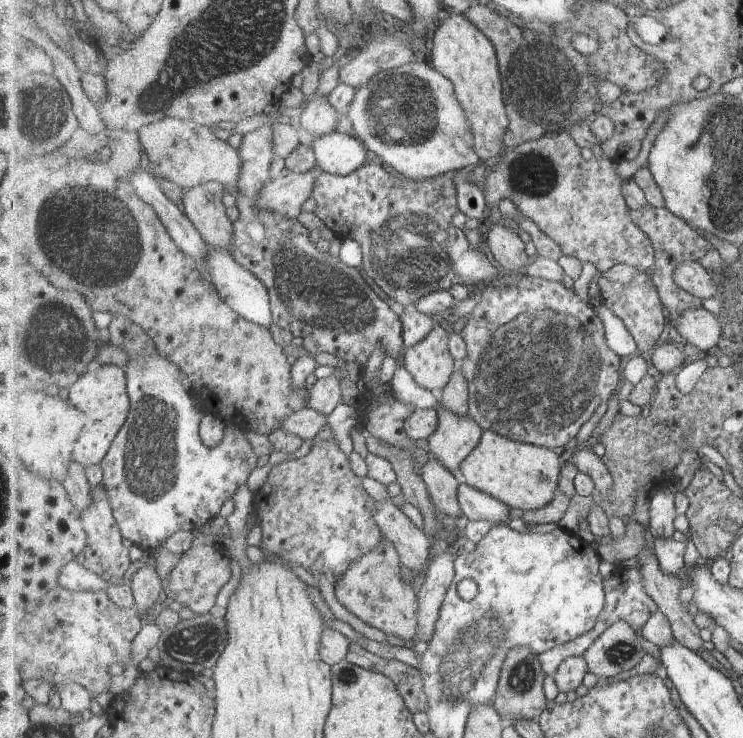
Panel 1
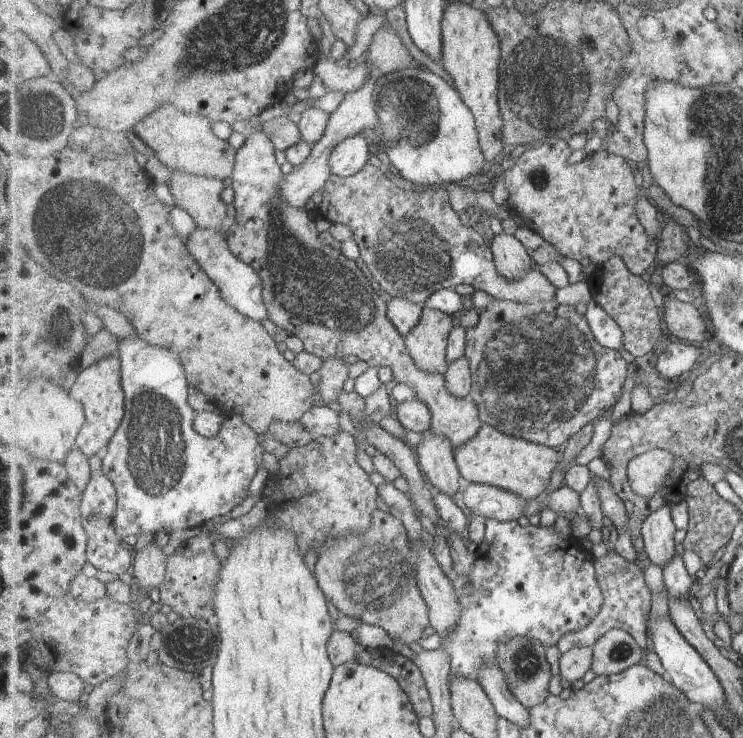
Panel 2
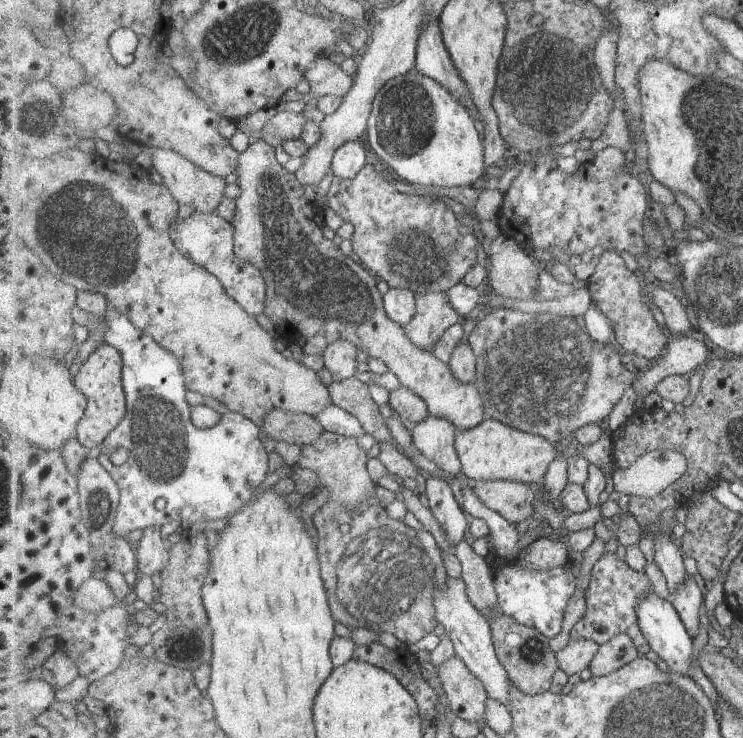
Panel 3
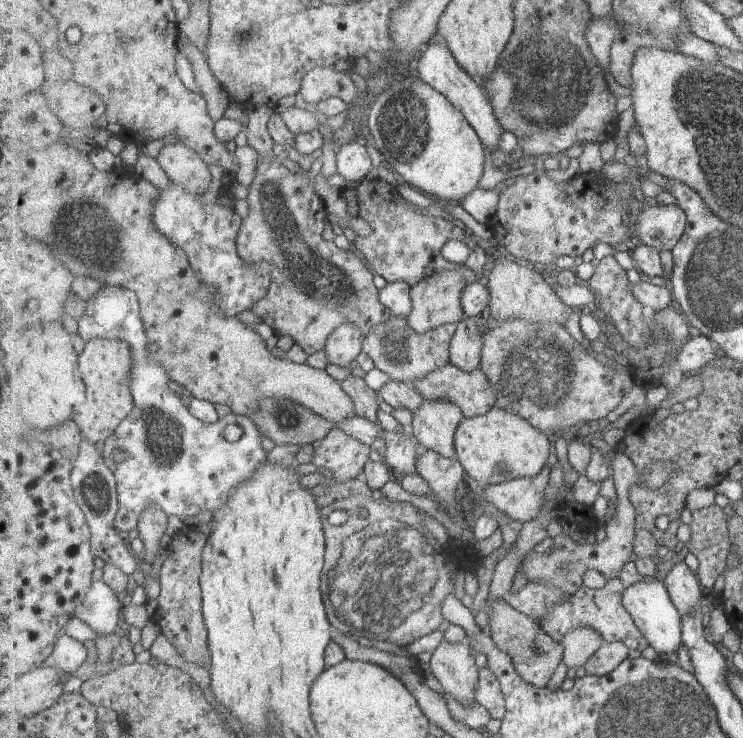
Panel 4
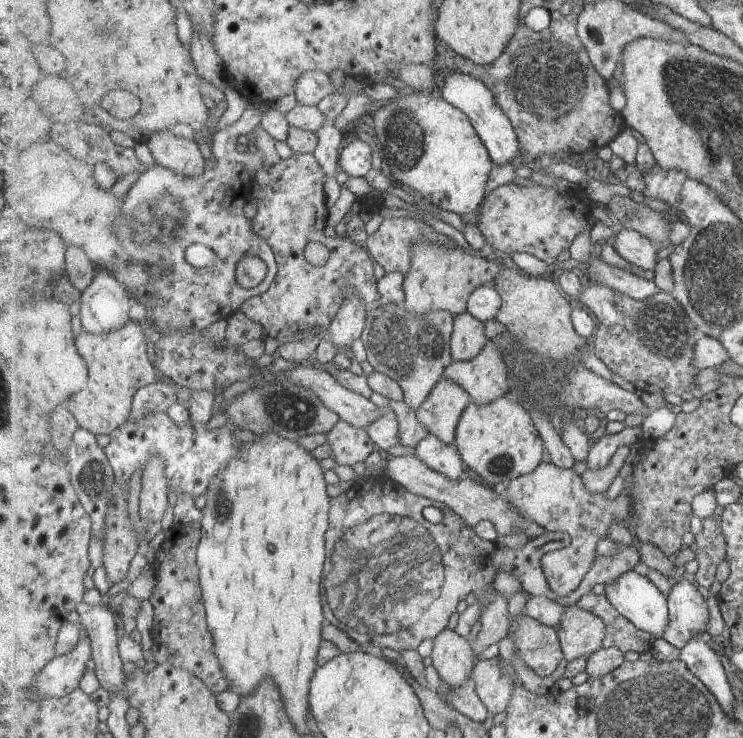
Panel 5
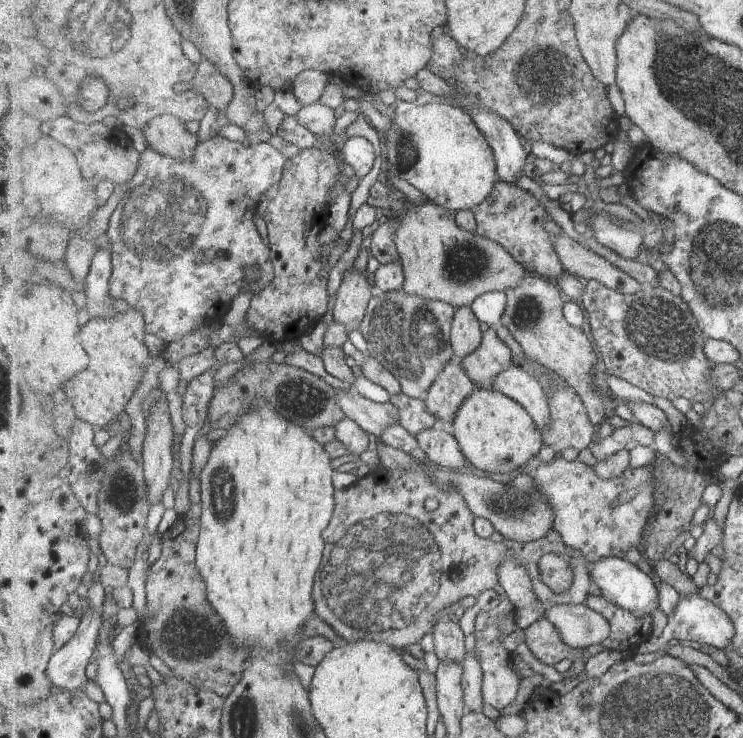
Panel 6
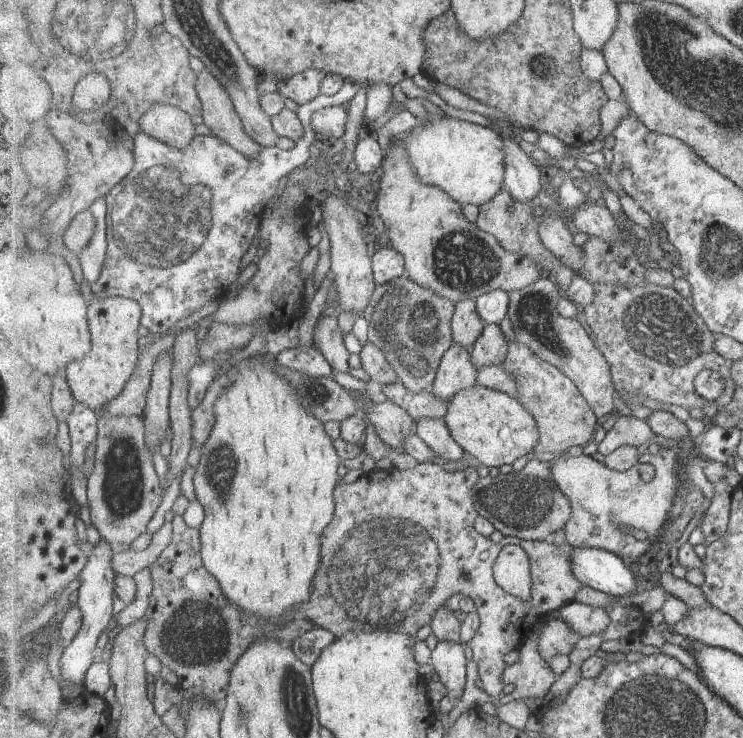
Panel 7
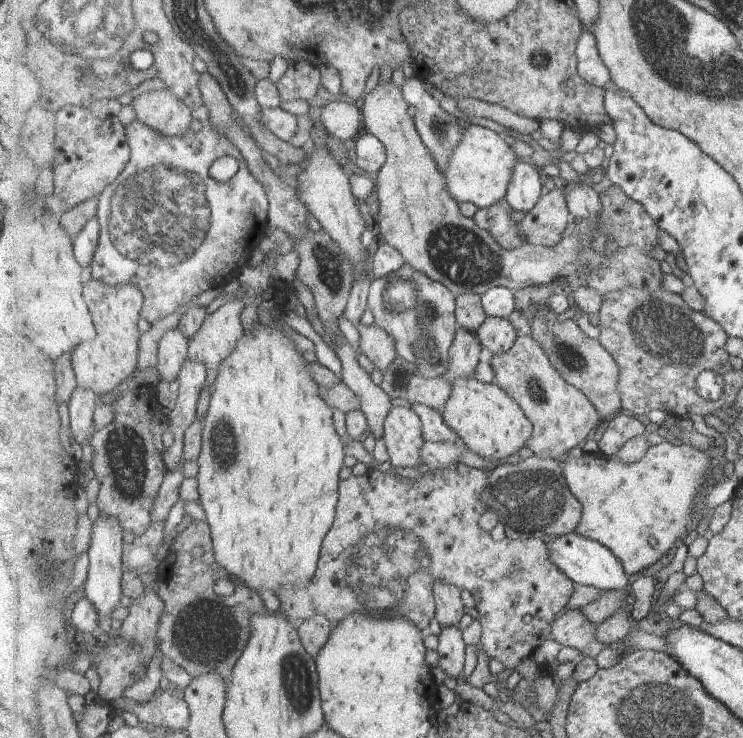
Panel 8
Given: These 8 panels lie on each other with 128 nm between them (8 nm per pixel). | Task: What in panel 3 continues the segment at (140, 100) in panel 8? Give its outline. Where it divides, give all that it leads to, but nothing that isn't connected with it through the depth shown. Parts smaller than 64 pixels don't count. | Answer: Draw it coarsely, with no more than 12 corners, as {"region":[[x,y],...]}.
{"region":[[153,148],[152,165],[172,196],[217,212],[225,180],[173,150]]}

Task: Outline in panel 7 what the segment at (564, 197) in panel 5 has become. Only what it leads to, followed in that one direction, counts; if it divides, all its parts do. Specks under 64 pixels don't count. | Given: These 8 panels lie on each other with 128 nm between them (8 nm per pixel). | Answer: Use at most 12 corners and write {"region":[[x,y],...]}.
{"region":[[504,186],[476,226],[508,252],[533,256],[565,295],[574,273],[543,246],[536,200]]}

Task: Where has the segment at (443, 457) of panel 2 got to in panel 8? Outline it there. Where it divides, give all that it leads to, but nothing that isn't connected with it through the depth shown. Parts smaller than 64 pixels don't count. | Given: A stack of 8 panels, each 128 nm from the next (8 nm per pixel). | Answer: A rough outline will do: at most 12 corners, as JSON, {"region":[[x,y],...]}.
{"region":[[461,327],[449,351],[451,383],[471,378],[486,357],[479,336]]}

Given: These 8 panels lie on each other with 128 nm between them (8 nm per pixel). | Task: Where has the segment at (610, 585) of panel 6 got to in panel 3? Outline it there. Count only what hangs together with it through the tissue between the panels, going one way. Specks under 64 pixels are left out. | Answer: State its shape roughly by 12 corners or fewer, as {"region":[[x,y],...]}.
{"region":[[671,599],[637,606],[645,639],[668,671],[692,677],[694,638]]}

